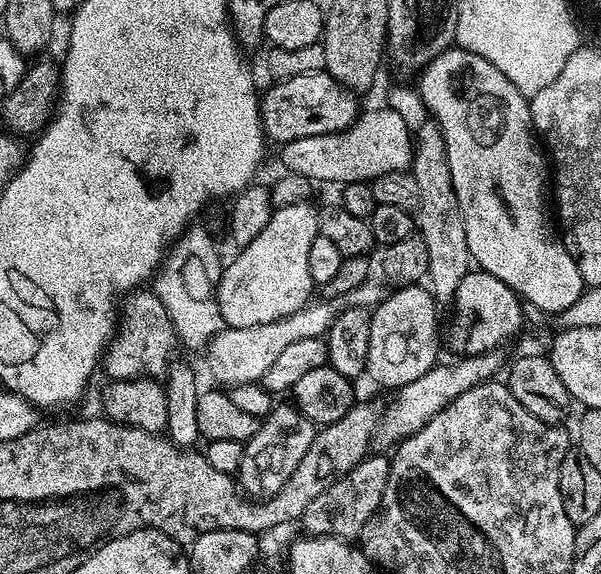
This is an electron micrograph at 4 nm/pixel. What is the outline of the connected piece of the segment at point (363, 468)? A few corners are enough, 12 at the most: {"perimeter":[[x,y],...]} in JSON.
{"perimeter":[[368,455],[301,518],[302,532],[354,542],[379,509],[391,458]]}

